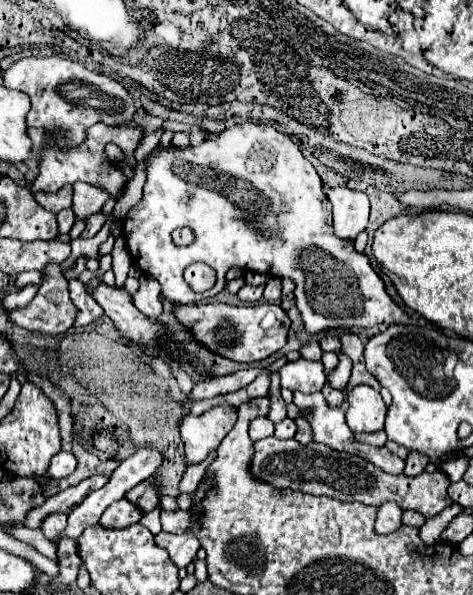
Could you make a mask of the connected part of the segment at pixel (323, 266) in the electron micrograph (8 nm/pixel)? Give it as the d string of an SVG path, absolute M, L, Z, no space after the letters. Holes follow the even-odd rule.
M239 123L239 125L233 125L229 129L225 129L223 133L219 135L209 135L201 145L197 147L187 147L187 149L173 149L173 147L163 147L159 149L159 153L155 155L155 151L151 153L153 159L145 161L145 173L147 173L147 181L143 185L143 197L137 205L133 205L129 211L127 211L127 217L125 217L125 231L123 231L123 237L127 241L127 247L129 247L129 253L135 261L135 265L139 265L139 269L143 273L149 273L153 279L159 281L161 285L161 295L171 301L171 303L197 303L201 299L207 299L207 297L213 297L217 295L223 285L225 285L225 273L233 267L239 267L243 271L255 271L255 273L263 273L263 275L271 275L271 277L289 277L295 281L297 289L295 289L295 297L297 297L297 309L301 311L301 317L303 317L303 323L305 323L305 329L315 335L319 331L325 331L325 329L331 329L331 327L375 327L375 325L393 325L393 323L417 323L417 325L423 325L423 327L433 327L429 325L429 321L425 319L411 319L385 291L383 287L383 281L379 279L379 275L373 271L367 255L363 253L357 253L355 247L353 247L353 241L347 241L347 239L339 239L335 233L333 233L333 227L331 227L331 205L329 205L329 199L327 195L323 193L323 183L317 175L317 171L313 169L313 165L301 155L299 147L281 131L277 131L273 125L269 123ZM175 227L189 227L193 231L193 235L201 235L201 243L195 239L191 245L187 247L177 247L171 239L171 231ZM195 261L203 261L207 265L211 265L215 271L217 271L217 283L215 287L211 287L209 291L205 293L193 293L191 287L185 283L183 279L183 271L189 263L195 263Z

